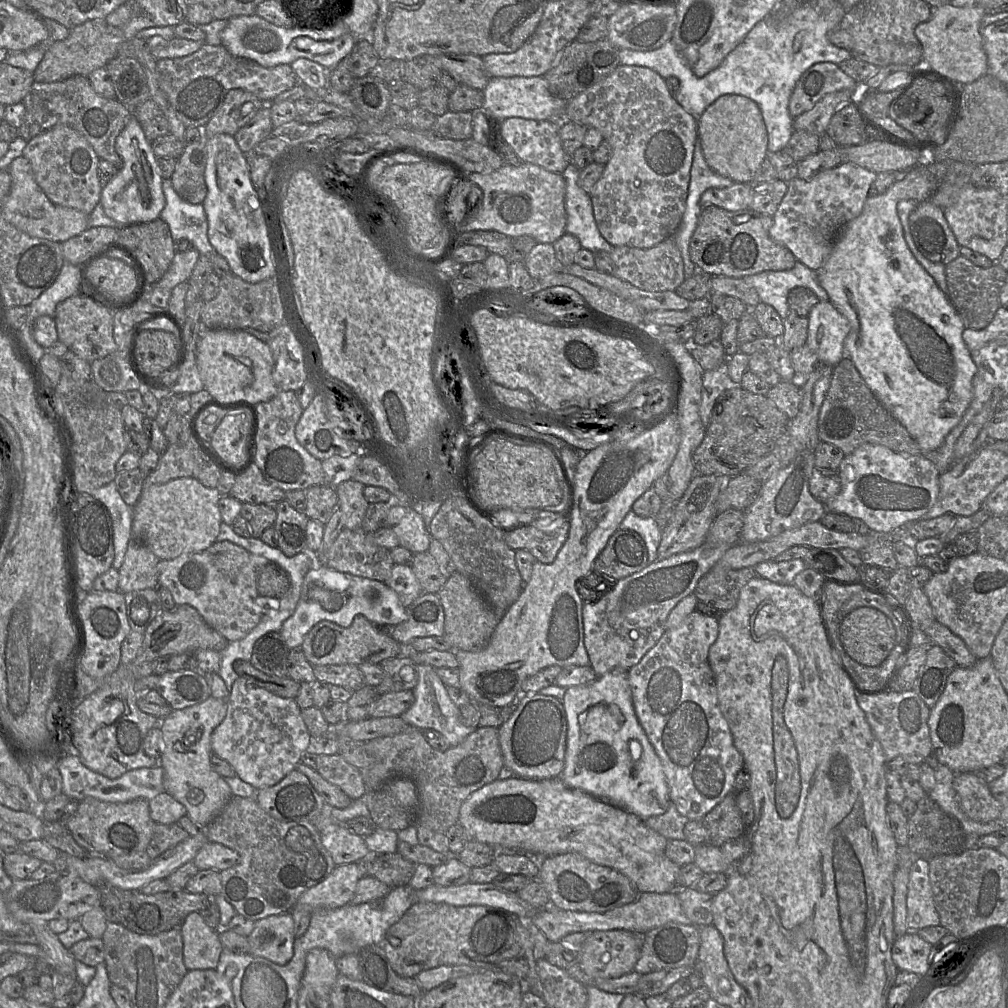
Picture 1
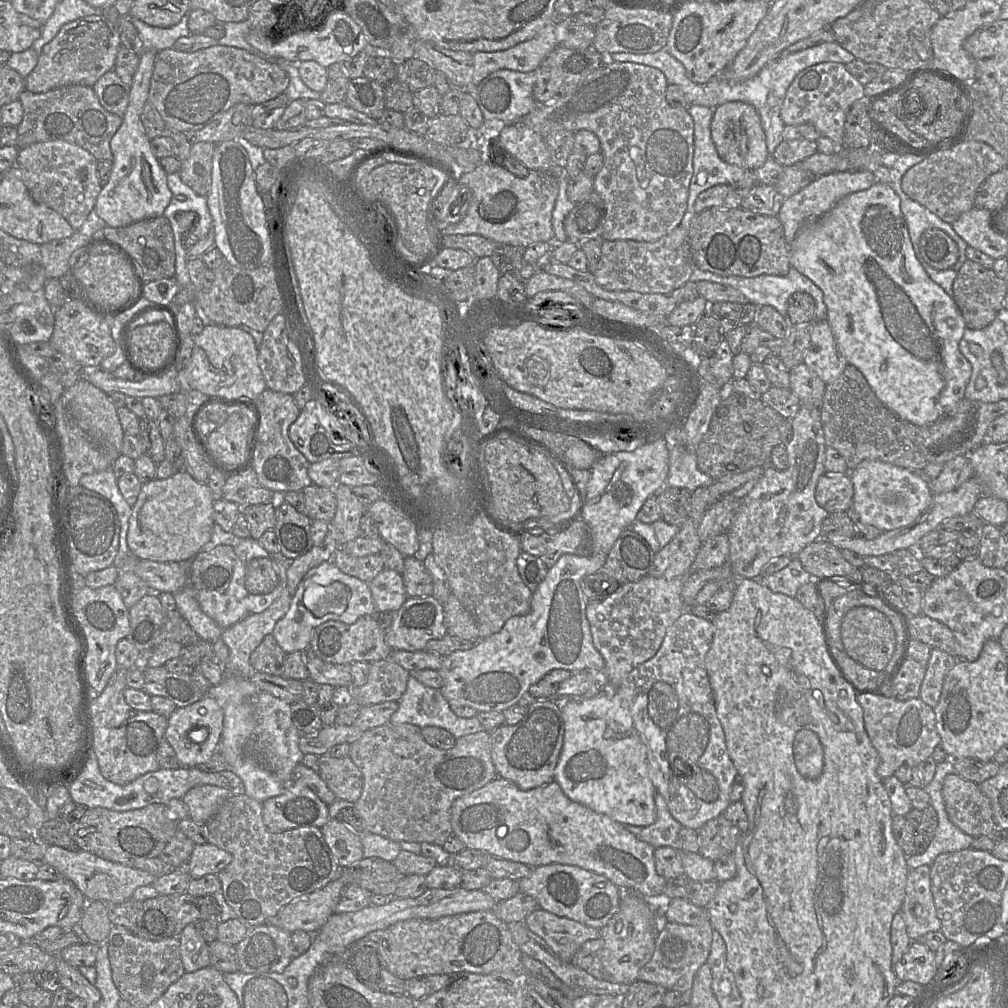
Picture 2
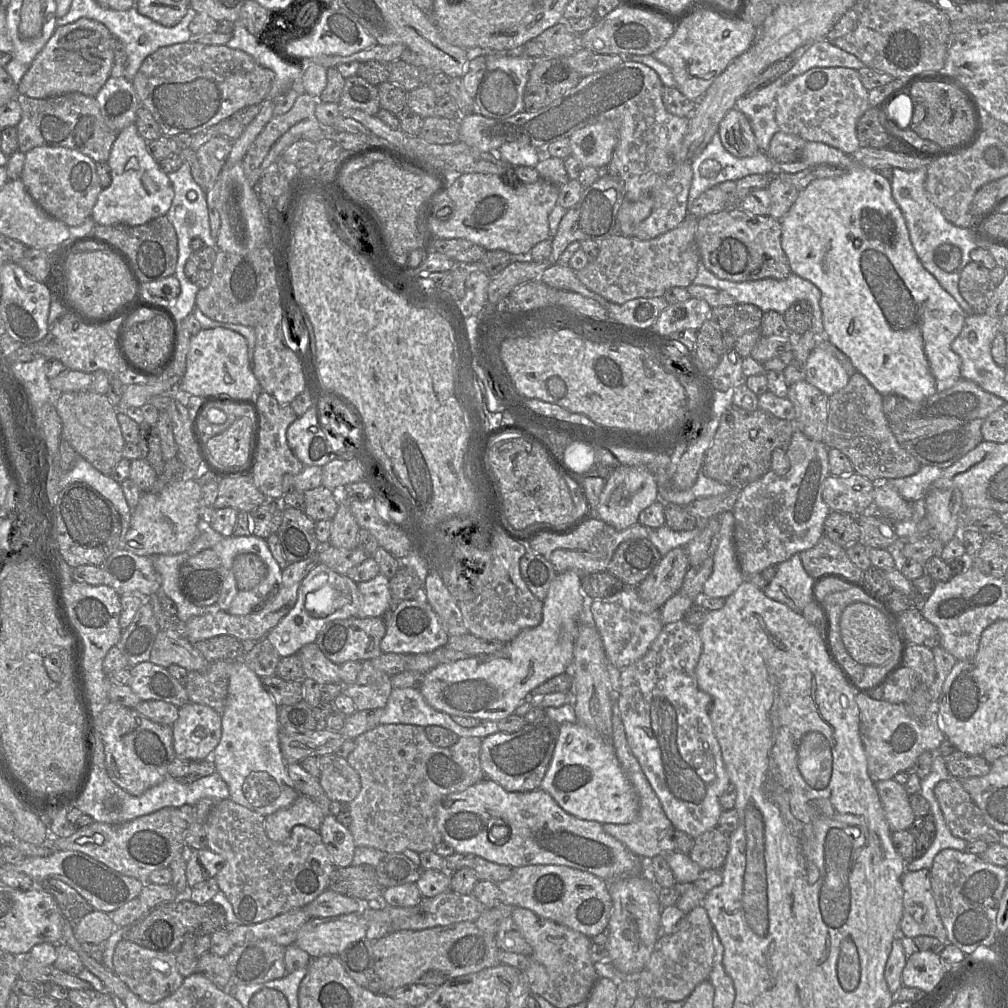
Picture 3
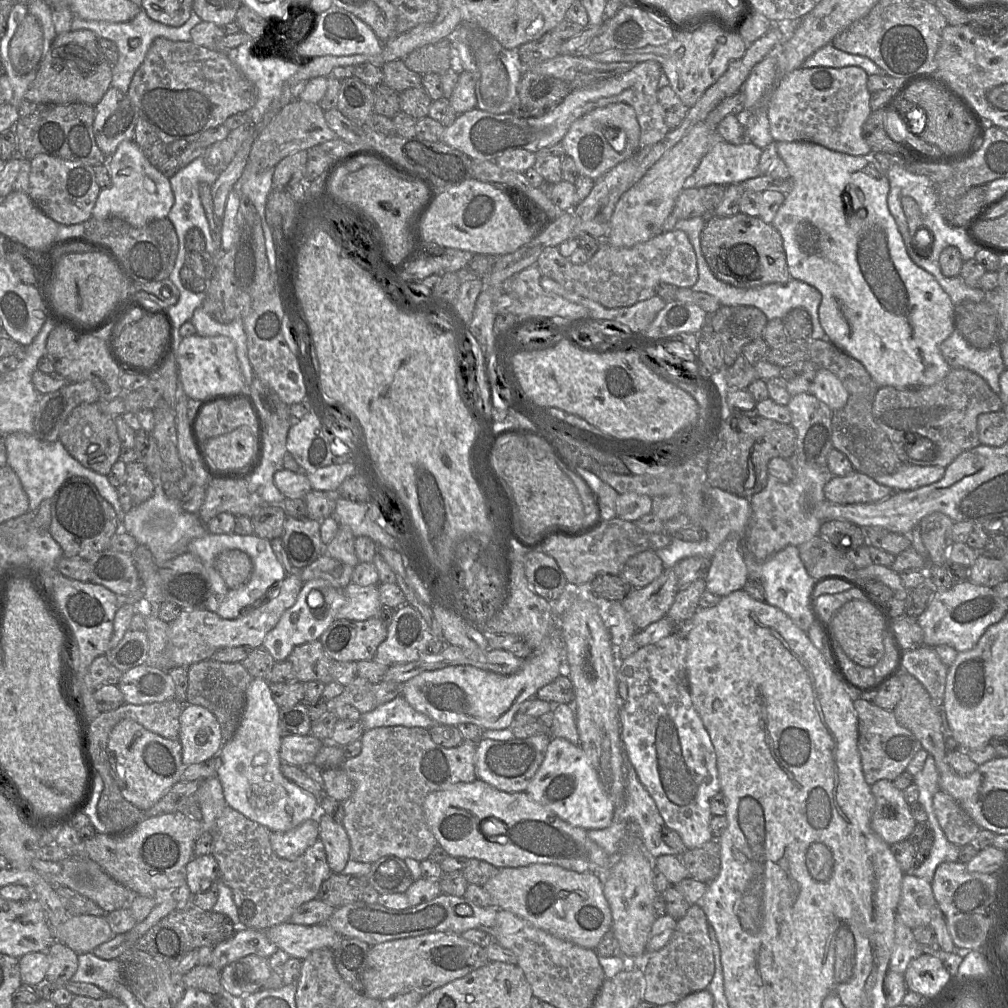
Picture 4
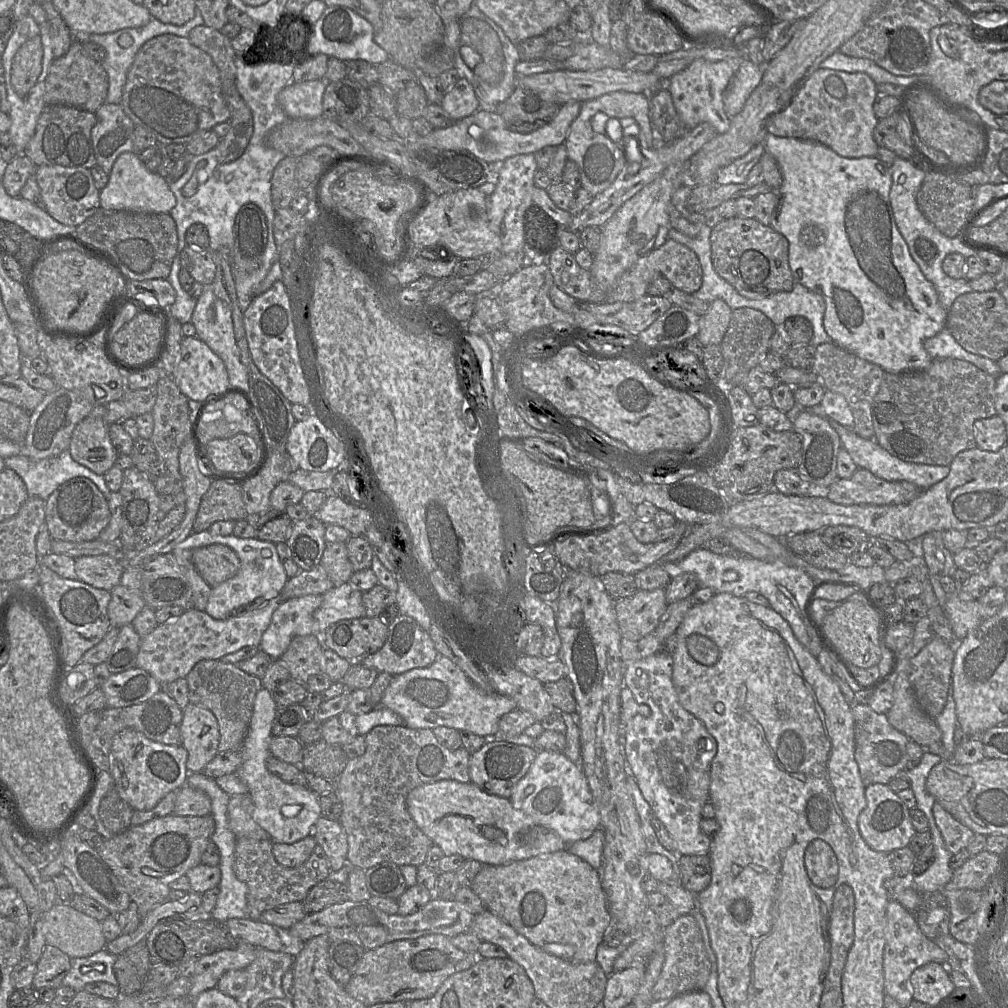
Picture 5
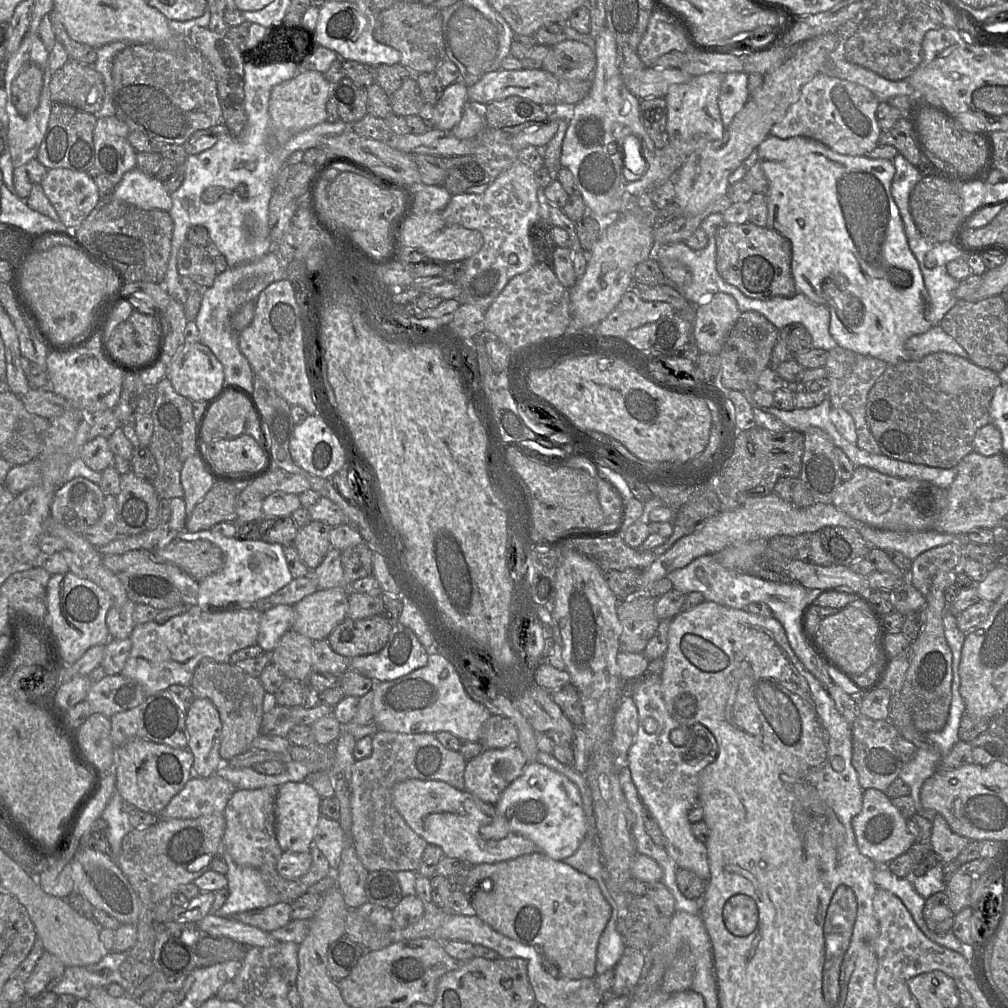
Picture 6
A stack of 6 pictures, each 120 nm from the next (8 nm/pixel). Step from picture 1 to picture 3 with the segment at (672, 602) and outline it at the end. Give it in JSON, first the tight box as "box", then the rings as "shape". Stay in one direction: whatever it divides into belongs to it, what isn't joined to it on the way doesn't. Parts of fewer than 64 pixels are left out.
{"box":[590,587,664,670],"shape":[[[625,587],[614,595],[593,600],[590,612],[602,638],[608,661],[620,670],[645,656],[664,627],[661,609],[643,601],[636,587]]]}

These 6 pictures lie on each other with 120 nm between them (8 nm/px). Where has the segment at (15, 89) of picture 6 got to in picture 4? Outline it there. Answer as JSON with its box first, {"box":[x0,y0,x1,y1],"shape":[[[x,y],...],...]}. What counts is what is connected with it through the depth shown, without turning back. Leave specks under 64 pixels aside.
{"box":[10,14,43,73],"shape":[[[27,14],[10,41],[10,60],[18,73],[28,73],[41,65],[43,32],[40,23]]]}

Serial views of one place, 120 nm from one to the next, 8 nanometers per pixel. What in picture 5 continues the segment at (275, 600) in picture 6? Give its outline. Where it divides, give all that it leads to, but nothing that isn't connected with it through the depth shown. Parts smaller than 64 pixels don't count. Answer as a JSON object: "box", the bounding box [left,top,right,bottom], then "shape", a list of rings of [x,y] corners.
{"box":[280,564,333,601],"shape":[[[319,564],[311,570],[301,570],[298,575],[288,578],[280,592],[280,601],[310,594],[323,595],[333,587],[333,582]]]}

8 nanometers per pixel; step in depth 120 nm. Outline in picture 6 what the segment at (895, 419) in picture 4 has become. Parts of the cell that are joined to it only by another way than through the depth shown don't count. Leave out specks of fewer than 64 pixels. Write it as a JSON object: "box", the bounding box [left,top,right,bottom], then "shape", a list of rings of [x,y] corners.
{"box":[866,352,1002,468],"shape":[[[947,352],[931,353],[920,360],[909,360],[895,365],[888,365],[868,394],[866,419],[869,428],[877,441],[882,453],[890,458],[923,464],[938,468],[954,468],[970,452],[974,451],[974,437],[978,429],[991,422],[990,404],[998,386],[1002,384],[998,373],[988,368],[982,368],[971,360]]]}

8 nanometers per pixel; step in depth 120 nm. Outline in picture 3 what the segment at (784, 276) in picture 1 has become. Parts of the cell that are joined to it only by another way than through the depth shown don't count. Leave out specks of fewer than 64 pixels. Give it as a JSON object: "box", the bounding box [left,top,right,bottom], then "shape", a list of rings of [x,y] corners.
{"box":[692,261,824,337],"shape":[[[702,261],[698,263],[697,276],[692,282],[693,285],[707,286],[723,290],[730,294],[737,302],[737,304],[752,304],[757,306],[763,313],[768,311],[775,311],[781,315],[796,301],[807,301],[813,313],[813,320],[811,331],[815,336],[824,337],[824,327],[822,322],[822,310],[820,307],[821,292],[820,290],[808,280],[805,280],[794,273],[791,273],[786,279],[776,280],[766,278],[762,280],[749,282],[733,282],[716,277],[713,273],[706,269]]]}

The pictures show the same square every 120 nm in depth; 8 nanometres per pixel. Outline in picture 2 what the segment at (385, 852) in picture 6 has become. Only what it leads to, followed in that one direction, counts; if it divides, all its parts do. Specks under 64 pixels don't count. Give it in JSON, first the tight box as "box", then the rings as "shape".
{"box":[349,722,498,846],"shape":[[[390,722],[369,729],[350,744],[349,757],[364,778],[360,798],[354,808],[363,820],[364,831],[378,834],[396,842],[428,842],[443,846],[453,832],[451,808],[454,801],[495,779],[498,775],[491,756],[491,733],[485,730],[456,739],[450,749],[430,745],[422,736],[422,728],[413,724]]]}

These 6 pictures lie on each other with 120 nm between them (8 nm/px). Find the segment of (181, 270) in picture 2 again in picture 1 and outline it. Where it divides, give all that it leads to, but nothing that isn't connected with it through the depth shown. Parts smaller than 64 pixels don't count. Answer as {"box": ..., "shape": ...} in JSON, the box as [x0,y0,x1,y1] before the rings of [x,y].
{"box":[160,179,216,254],"shape":[[[163,179],[162,189],[163,189],[164,197],[165,197],[165,206],[160,213],[160,219],[165,221],[169,226],[171,236],[175,244],[175,254],[176,254],[176,244],[181,239],[189,240],[192,243],[193,248],[196,249],[200,254],[215,254],[216,251],[208,239],[208,220],[207,220],[207,216],[206,216],[203,205],[202,204],[190,204],[182,200],[179,197],[179,195],[176,193],[176,191],[174,190],[170,179]]]}

